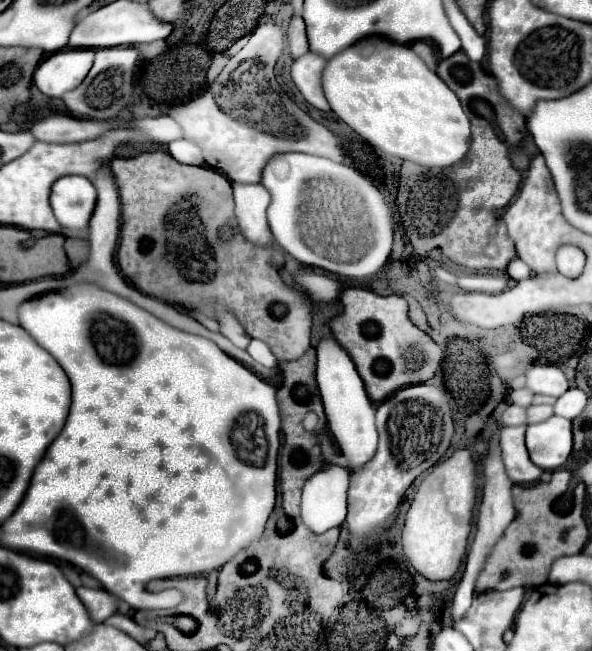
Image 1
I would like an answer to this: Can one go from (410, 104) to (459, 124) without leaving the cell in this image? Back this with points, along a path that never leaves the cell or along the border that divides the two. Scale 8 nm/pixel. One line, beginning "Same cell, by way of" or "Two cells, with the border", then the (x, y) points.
Same cell, by way of (458, 126)

